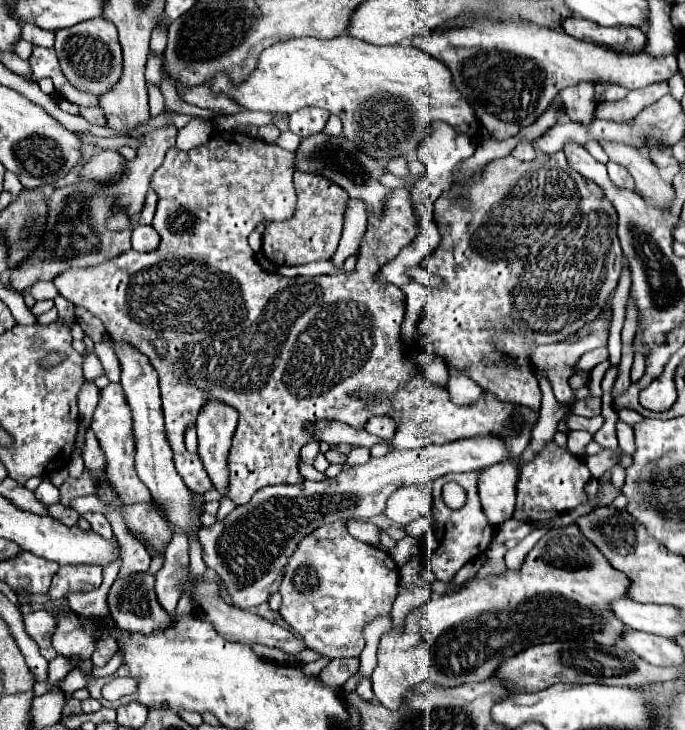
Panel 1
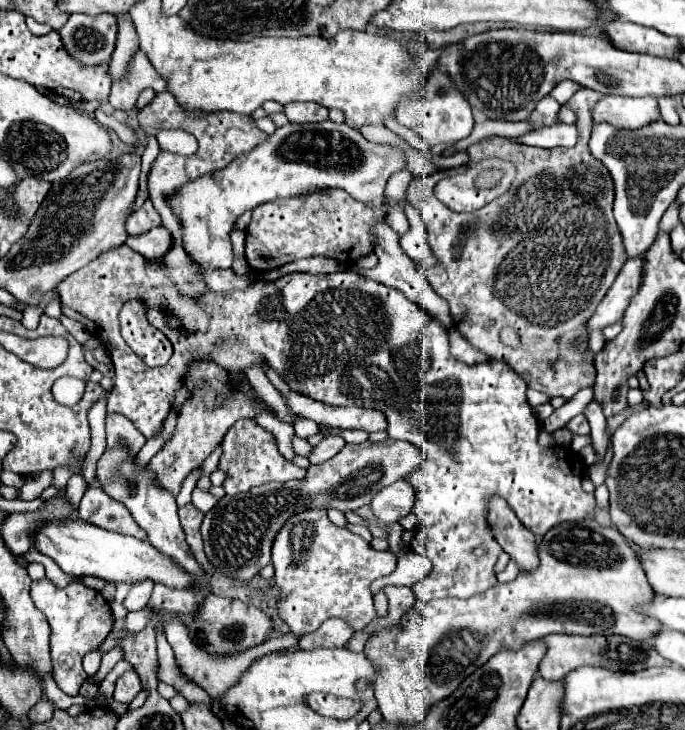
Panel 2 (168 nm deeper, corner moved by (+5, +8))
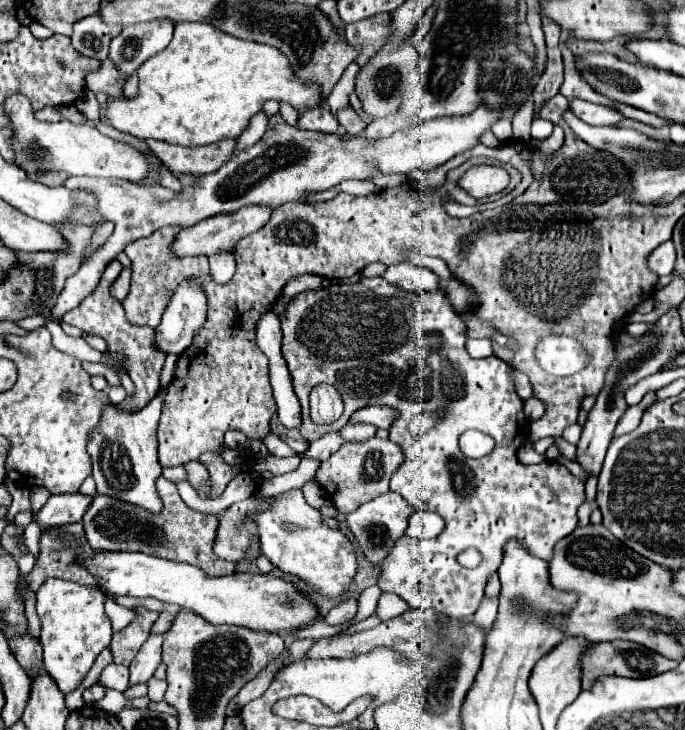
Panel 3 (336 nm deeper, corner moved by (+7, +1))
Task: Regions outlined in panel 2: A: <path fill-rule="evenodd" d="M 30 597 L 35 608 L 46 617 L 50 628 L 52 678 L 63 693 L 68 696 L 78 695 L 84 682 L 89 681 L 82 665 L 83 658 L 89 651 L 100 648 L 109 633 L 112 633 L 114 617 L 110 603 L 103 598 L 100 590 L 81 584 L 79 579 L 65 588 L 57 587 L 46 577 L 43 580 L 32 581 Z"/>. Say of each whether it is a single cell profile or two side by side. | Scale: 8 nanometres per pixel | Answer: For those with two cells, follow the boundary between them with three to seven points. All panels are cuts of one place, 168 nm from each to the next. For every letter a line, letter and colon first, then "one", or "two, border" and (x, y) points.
A: one

